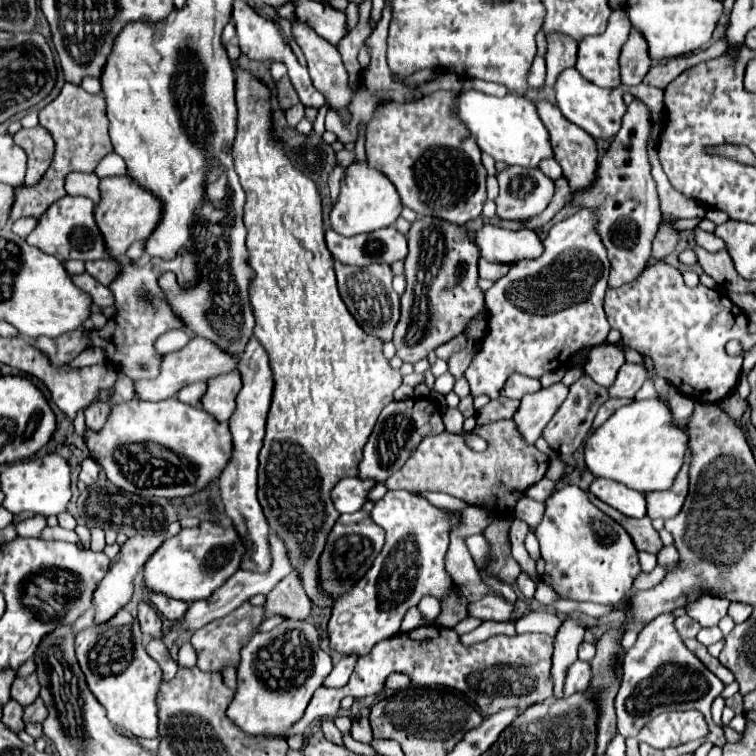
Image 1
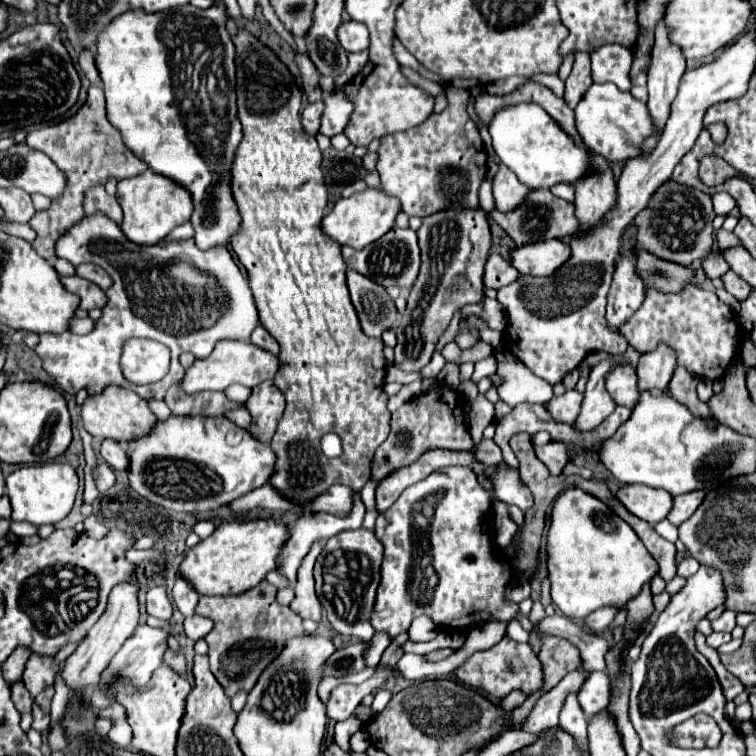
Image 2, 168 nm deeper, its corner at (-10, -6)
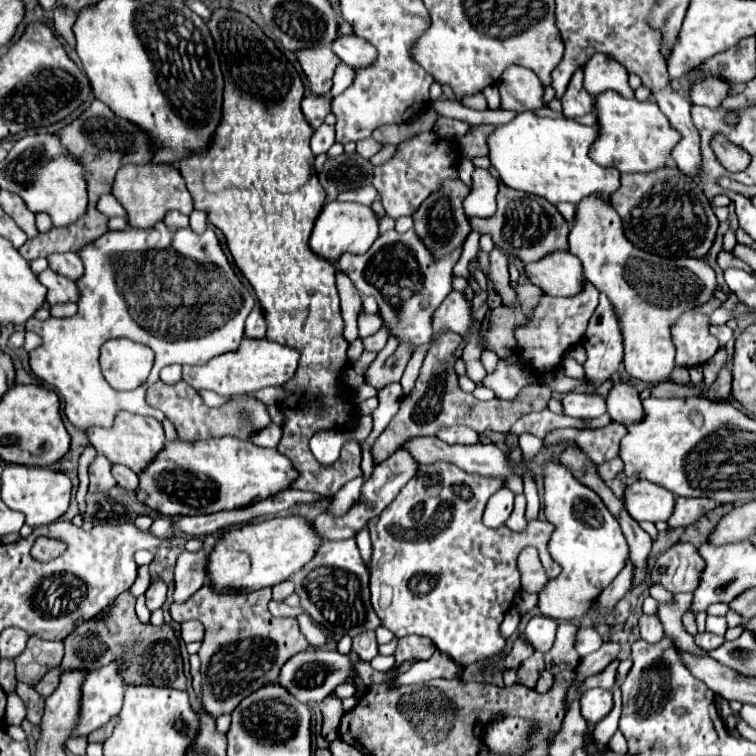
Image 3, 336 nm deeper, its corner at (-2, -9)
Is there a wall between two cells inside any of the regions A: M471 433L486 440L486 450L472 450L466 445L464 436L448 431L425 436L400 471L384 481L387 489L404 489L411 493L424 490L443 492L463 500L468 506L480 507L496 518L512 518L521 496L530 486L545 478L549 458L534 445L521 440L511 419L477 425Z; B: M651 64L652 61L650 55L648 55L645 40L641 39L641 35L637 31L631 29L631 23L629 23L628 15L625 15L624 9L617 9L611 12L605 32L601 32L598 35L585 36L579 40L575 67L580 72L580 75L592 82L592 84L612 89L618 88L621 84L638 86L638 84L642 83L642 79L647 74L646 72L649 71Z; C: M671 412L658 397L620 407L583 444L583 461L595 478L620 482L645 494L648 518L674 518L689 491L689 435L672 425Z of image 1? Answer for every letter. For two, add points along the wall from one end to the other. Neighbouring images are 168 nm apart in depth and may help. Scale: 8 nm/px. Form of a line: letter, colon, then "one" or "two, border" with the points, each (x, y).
A: one
B: two, border (631, 29), (618, 54), (618, 69), (622, 83)
C: two, border (686, 458), (668, 487), (648, 491), (645, 494)

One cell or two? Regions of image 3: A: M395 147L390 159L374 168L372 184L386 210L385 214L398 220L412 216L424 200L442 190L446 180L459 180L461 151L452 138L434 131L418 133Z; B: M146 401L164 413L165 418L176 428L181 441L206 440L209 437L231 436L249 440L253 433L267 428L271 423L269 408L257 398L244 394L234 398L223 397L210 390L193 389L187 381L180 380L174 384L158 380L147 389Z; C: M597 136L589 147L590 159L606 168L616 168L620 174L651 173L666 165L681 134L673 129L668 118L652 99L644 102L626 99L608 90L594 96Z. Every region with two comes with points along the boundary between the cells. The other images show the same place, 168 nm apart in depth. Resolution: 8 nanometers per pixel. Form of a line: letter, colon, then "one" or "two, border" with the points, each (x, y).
A: one
B: two, border (199, 390), (198, 394), (211, 407), (231, 400)
C: one

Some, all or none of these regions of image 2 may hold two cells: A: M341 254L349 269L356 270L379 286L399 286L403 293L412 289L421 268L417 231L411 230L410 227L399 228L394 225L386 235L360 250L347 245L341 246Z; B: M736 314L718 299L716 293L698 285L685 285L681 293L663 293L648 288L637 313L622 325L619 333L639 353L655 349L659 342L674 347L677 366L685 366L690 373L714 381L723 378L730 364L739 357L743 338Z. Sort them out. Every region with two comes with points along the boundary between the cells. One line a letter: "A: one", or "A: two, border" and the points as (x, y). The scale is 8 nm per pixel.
A: one
B: one

